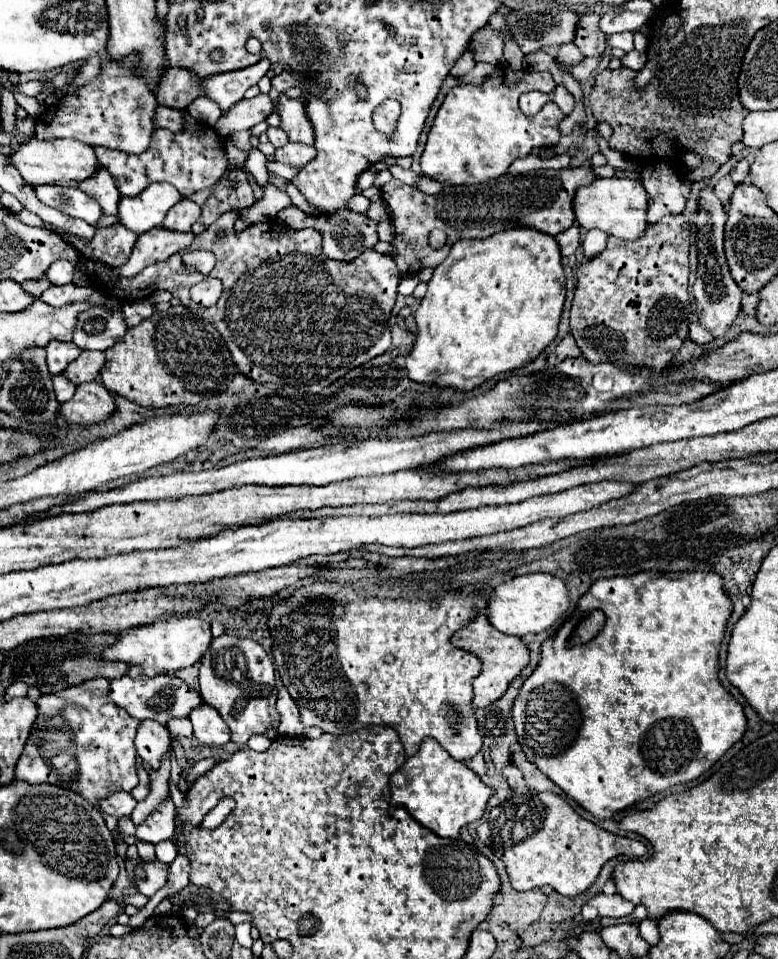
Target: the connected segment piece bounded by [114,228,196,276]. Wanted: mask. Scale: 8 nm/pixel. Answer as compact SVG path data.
M162 228L148 230L146 234L138 236L130 260L124 266L116 268L114 276L134 276L140 270L144 270L146 266L150 266L154 262L162 262L162 260L170 258L172 254L186 250L194 238L196 236L192 232L178 234L174 230L162 230Z

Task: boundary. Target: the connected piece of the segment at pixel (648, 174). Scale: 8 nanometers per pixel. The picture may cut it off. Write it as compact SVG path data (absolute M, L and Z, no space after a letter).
M662 162L642 168L642 184L650 194L648 204L648 224L656 224L668 214L680 214L684 210L684 182Z

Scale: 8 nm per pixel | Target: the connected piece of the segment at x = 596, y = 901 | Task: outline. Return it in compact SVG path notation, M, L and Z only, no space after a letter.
M596 894L582 906L584 920L598 920L598 916L612 916L622 918L632 914L634 904L626 902L620 894Z

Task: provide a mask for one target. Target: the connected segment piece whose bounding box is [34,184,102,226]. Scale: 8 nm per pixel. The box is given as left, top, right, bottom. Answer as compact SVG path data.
M42 184L42 186L36 186L34 192L42 204L52 206L52 208L60 210L62 214L82 218L92 226L102 216L98 202L94 202L94 198L90 198L88 194L84 194L78 188L60 188L60 186L52 186L52 184Z

